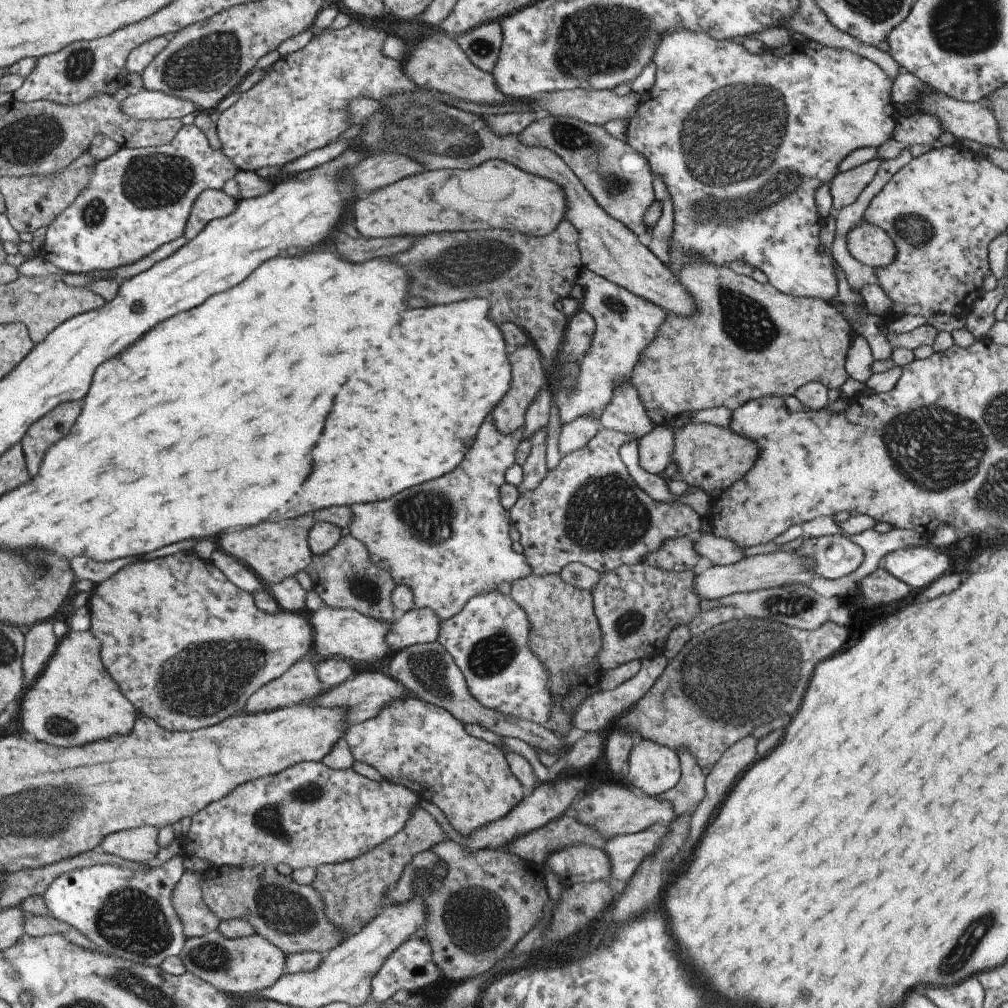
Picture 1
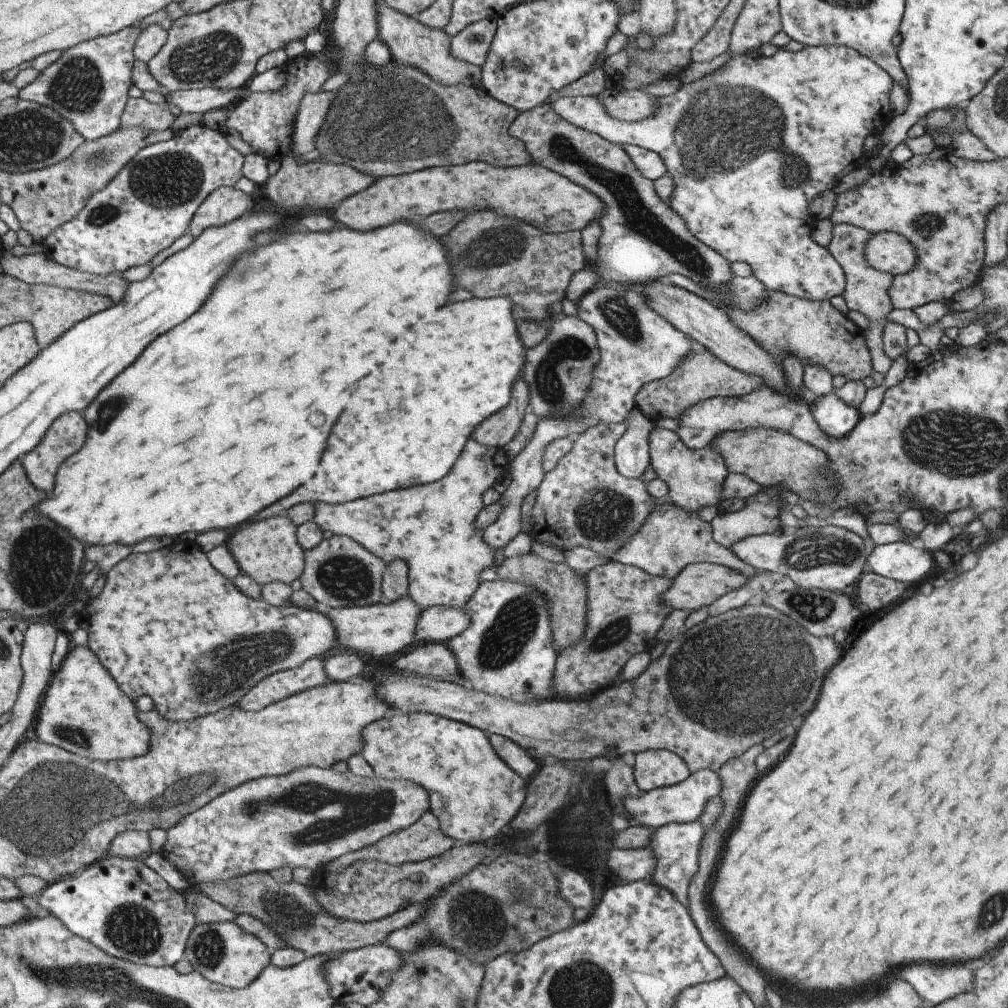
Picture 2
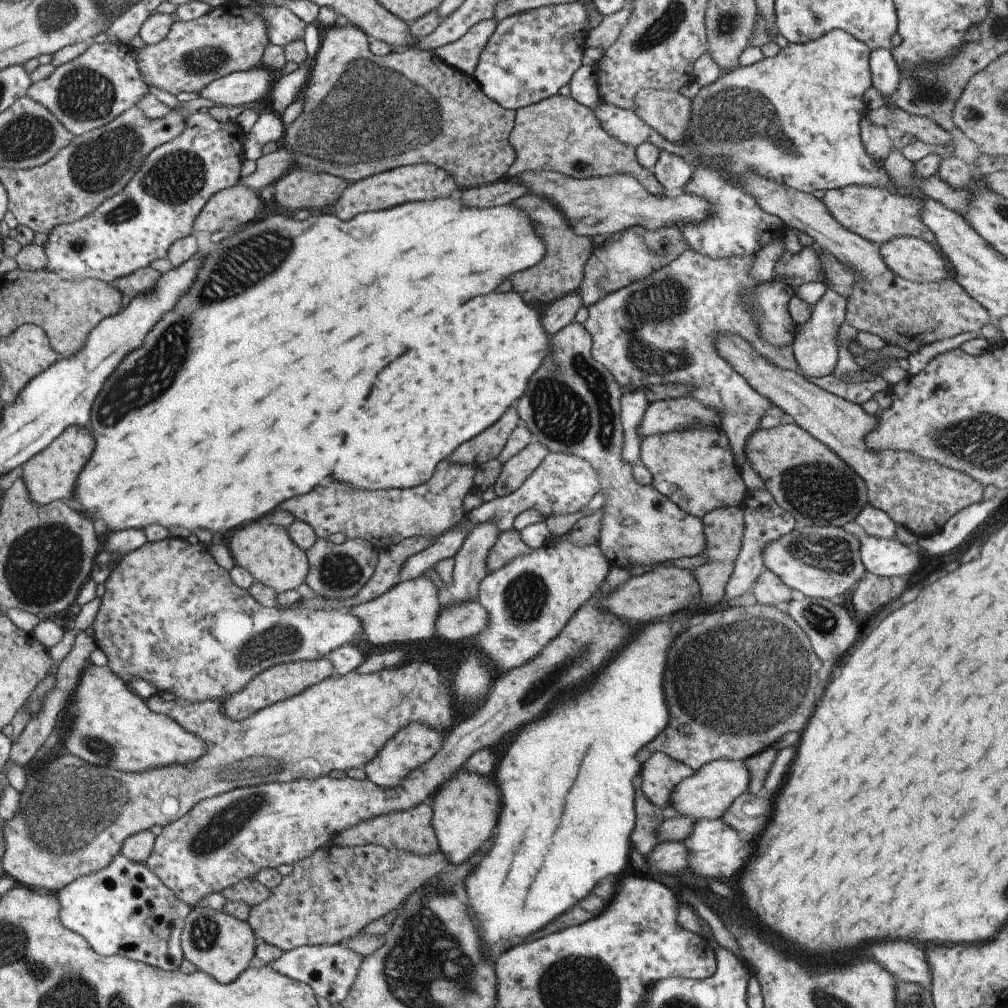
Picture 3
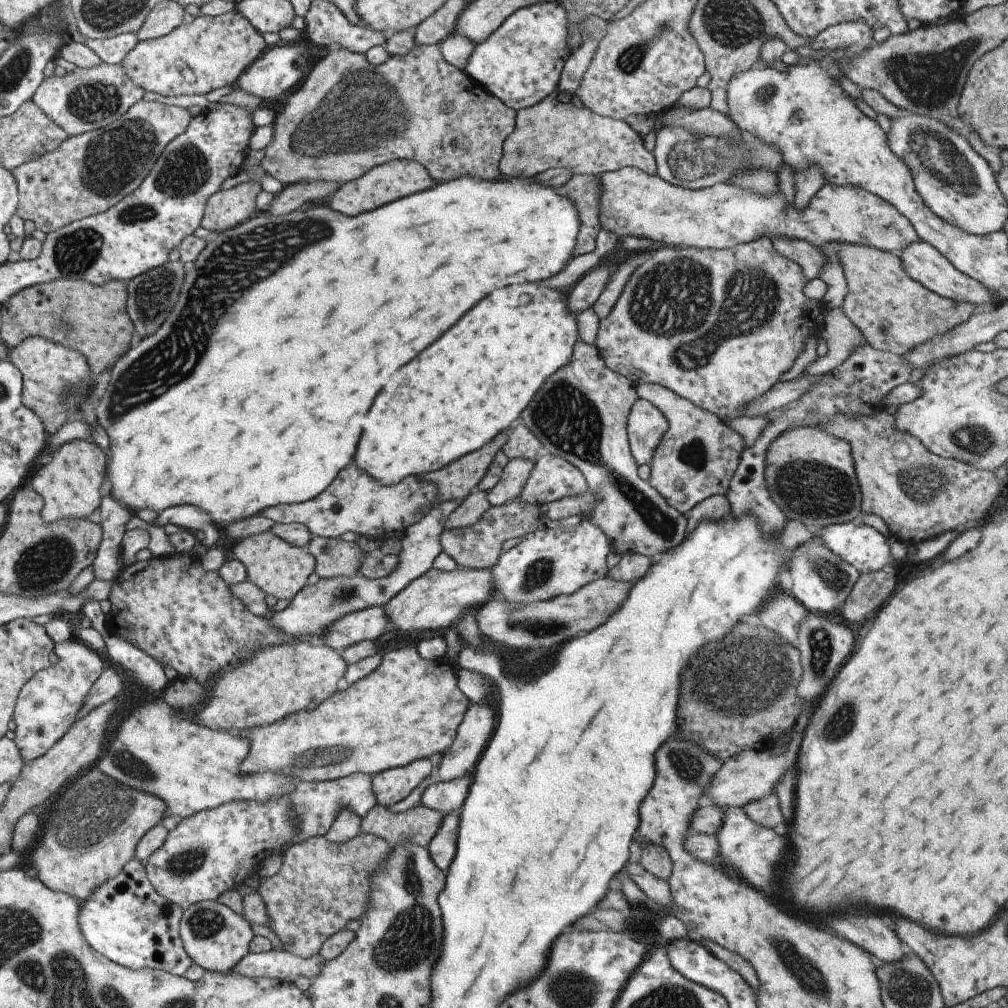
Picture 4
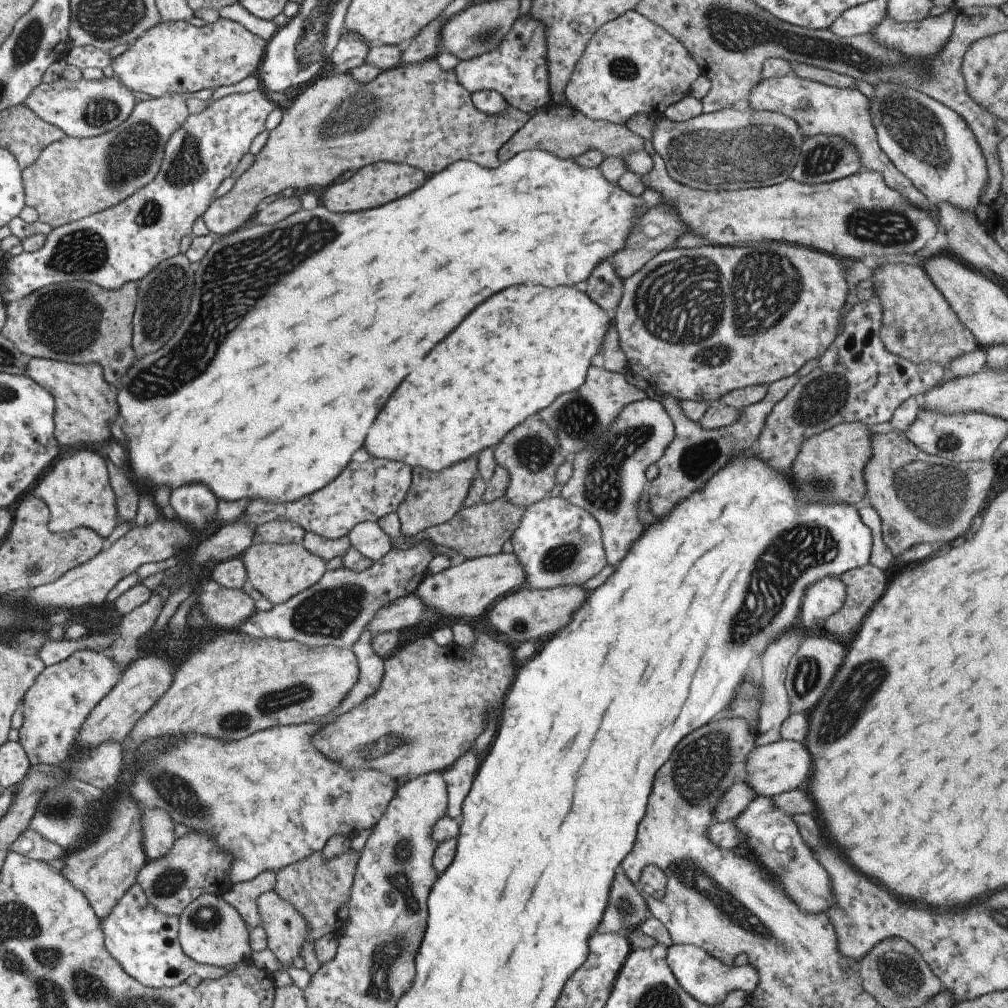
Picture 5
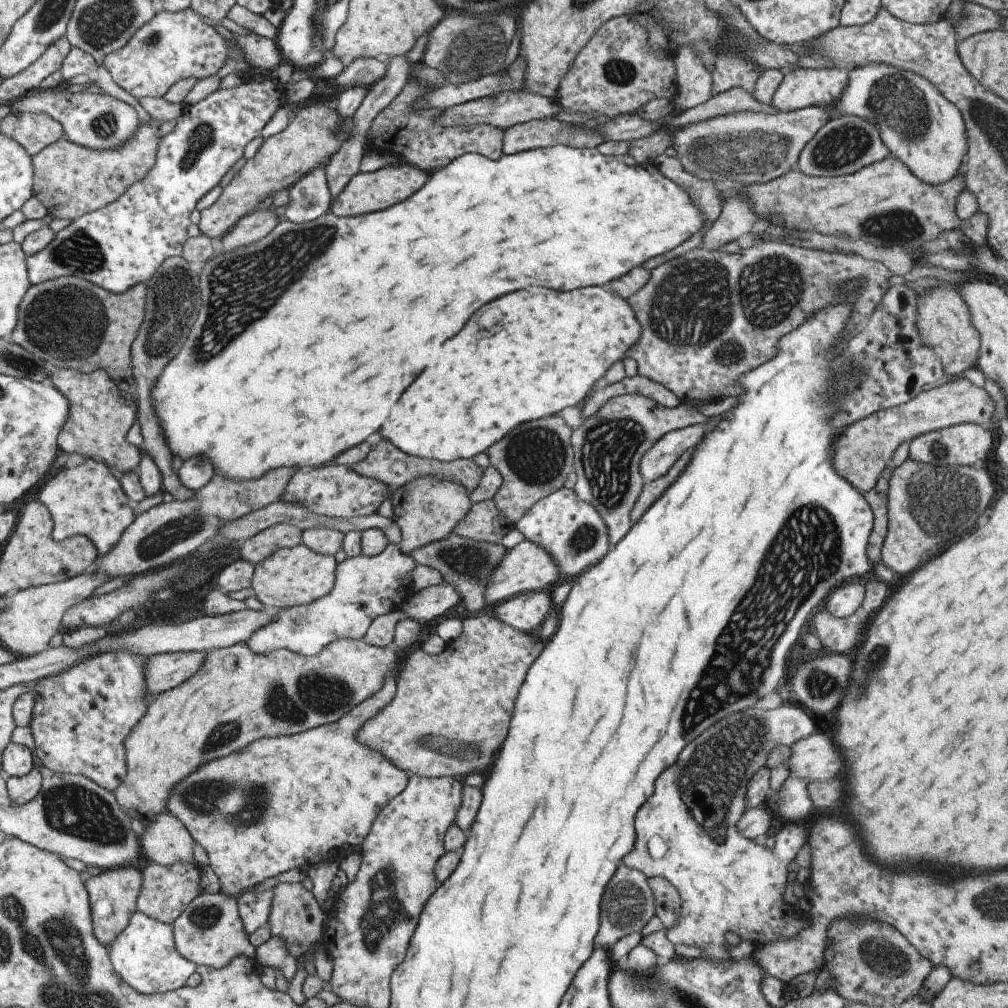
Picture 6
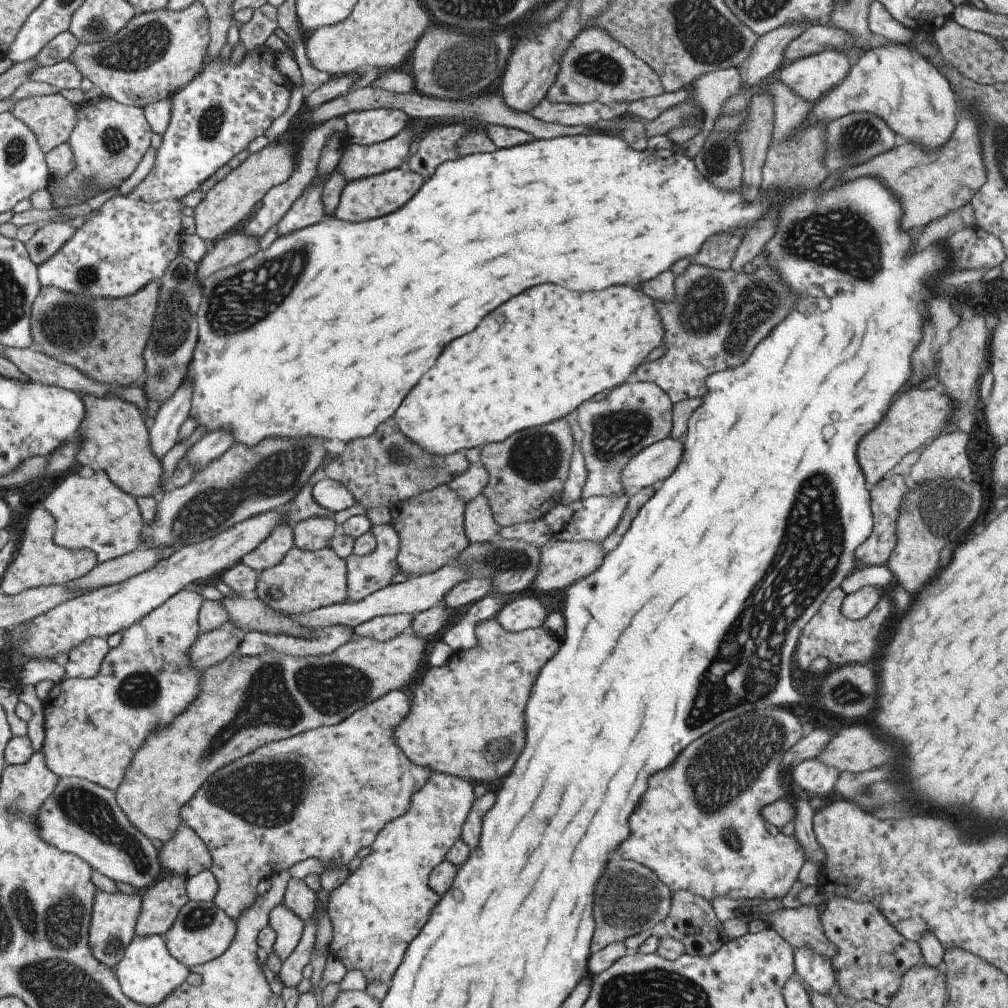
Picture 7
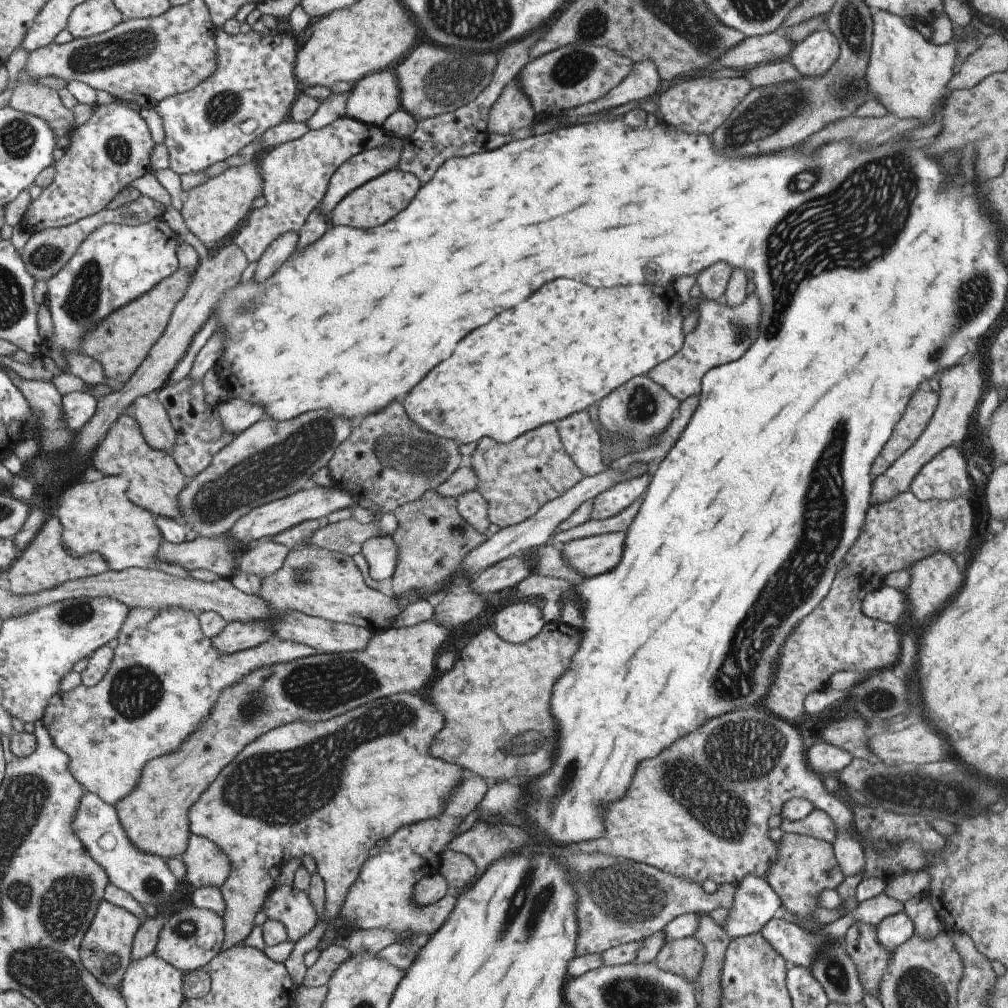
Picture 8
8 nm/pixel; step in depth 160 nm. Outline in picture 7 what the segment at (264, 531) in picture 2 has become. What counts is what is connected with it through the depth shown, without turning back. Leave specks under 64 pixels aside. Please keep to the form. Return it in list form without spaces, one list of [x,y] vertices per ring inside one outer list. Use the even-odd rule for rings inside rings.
[[[327,546],[316,551],[291,547],[279,564],[257,575],[255,594],[264,605],[276,612],[299,615],[330,604],[344,602],[346,597],[346,562]]]

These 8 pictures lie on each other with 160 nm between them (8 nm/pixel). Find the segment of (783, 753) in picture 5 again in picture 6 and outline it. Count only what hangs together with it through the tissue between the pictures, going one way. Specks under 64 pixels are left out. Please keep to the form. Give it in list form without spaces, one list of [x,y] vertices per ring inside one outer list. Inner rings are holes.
[[[821,731],[797,740],[797,744],[793,744],[788,750],[789,760],[786,762],[789,775],[810,780],[811,783],[833,778],[843,766],[835,746],[829,740],[829,734]]]

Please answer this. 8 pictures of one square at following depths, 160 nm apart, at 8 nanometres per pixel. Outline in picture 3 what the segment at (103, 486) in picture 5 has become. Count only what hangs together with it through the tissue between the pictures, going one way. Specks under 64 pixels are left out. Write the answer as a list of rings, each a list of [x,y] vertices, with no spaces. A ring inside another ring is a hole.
[[[67,427],[57,435],[42,451],[22,463],[22,481],[28,490],[29,496],[39,506],[47,506],[53,501],[69,500],[75,478],[85,464],[87,456],[91,454],[93,438],[85,428]]]

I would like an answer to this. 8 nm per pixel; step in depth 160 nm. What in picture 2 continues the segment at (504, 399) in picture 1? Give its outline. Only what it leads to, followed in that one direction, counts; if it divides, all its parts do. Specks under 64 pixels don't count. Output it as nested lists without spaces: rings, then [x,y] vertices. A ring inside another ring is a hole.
[[[521,378],[510,388],[511,398],[499,411],[482,420],[473,432],[473,440],[486,447],[504,447],[517,432],[528,410],[528,384]]]

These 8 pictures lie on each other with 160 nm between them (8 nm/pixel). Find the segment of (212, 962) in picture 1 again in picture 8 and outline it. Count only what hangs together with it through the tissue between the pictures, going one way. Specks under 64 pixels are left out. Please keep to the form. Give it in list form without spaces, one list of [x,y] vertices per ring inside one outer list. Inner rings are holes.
[[[193,905],[179,908],[164,922],[154,952],[160,959],[178,968],[183,974],[205,966],[222,948],[223,919],[211,909]]]

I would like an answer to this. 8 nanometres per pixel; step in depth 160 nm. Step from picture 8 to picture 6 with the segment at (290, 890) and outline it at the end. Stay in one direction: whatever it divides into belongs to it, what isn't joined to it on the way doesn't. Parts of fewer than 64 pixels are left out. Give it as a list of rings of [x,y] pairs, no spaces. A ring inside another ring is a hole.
[[[271,937],[267,943],[255,948],[254,953],[255,960],[261,966],[279,970],[287,982],[295,977],[297,960],[287,953],[284,941],[280,937]]]

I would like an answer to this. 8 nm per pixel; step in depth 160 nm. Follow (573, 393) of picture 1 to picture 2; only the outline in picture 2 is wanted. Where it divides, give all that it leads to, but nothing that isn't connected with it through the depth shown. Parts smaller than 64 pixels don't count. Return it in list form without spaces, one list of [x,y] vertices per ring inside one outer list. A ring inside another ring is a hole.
[[[611,284],[593,287],[578,300],[576,307],[576,315],[593,329],[600,354],[592,368],[588,395],[584,396],[584,403],[578,406],[576,415],[544,416],[544,419],[539,419],[531,440],[509,462],[506,472],[511,474],[512,482],[499,495],[504,502],[502,511],[495,522],[483,529],[484,543],[495,552],[501,552],[505,546],[519,540],[519,506],[546,473],[542,467],[545,447],[552,440],[574,437],[599,423],[624,421],[629,410],[635,406],[634,396],[641,385],[666,377],[681,359],[687,359],[688,354],[697,347],[692,339],[646,304],[642,290]]]

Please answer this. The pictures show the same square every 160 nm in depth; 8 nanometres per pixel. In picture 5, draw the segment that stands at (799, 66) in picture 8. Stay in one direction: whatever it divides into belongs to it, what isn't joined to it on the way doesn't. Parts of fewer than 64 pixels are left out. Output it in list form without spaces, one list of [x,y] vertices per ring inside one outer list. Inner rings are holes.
[[[787,74],[780,78],[760,78],[754,87],[750,88],[748,103],[753,111],[779,113],[797,123],[800,135],[814,137],[839,137],[850,145],[858,156],[860,171],[873,171],[881,175],[889,188],[896,190],[916,209],[923,211],[929,217],[939,220],[938,207],[930,203],[912,184],[899,172],[891,161],[883,154],[876,141],[875,127],[871,118],[870,100],[861,91],[855,89],[840,89],[826,84],[816,83],[795,74]]]

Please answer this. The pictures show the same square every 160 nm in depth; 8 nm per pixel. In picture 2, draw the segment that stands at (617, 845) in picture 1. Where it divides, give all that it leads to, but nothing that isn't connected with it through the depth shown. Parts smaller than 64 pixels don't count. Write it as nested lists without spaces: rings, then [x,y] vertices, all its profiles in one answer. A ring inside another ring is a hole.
[[[689,821],[686,823],[669,823],[659,828],[652,829],[647,847],[654,856],[655,864],[651,872],[651,880],[659,884],[661,888],[667,888],[677,902],[687,906],[687,882],[697,870],[697,852],[701,842],[705,827],[699,821]]]

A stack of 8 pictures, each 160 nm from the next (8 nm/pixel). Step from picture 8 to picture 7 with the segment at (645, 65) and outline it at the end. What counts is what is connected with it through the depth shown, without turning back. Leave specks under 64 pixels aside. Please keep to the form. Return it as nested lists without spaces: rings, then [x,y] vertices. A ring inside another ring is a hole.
[[[543,97],[528,113],[538,121],[563,126],[589,125],[601,122],[610,122],[614,119],[622,120],[629,103],[615,103],[610,107],[599,103],[585,103],[572,105],[556,103]]]

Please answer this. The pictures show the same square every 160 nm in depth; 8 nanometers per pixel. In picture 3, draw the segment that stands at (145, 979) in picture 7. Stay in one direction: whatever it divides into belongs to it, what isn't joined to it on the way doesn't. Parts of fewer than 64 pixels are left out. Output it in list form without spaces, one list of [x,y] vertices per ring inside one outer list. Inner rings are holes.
[[[117,853],[104,869],[76,878],[53,893],[53,896],[59,903],[60,923],[67,930],[82,936],[101,956],[119,955],[162,971],[177,970],[181,960],[184,959],[180,947],[180,932],[191,906],[181,902],[144,863],[134,863],[121,853]],[[337,943],[297,947],[284,951],[276,961],[268,963],[267,966],[290,979],[308,984],[317,996],[325,998],[332,1005],[340,1004],[346,998],[363,959],[362,954],[352,951],[342,943]]]

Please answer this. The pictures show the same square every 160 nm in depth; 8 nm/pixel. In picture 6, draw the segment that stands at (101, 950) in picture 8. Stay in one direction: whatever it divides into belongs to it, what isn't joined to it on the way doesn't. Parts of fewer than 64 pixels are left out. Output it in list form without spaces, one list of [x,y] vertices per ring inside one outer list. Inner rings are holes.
[[[128,865],[113,869],[103,869],[97,876],[83,877],[82,884],[88,895],[92,933],[105,948],[116,938],[127,925],[128,917],[136,909],[136,901],[141,885],[140,865]]]

